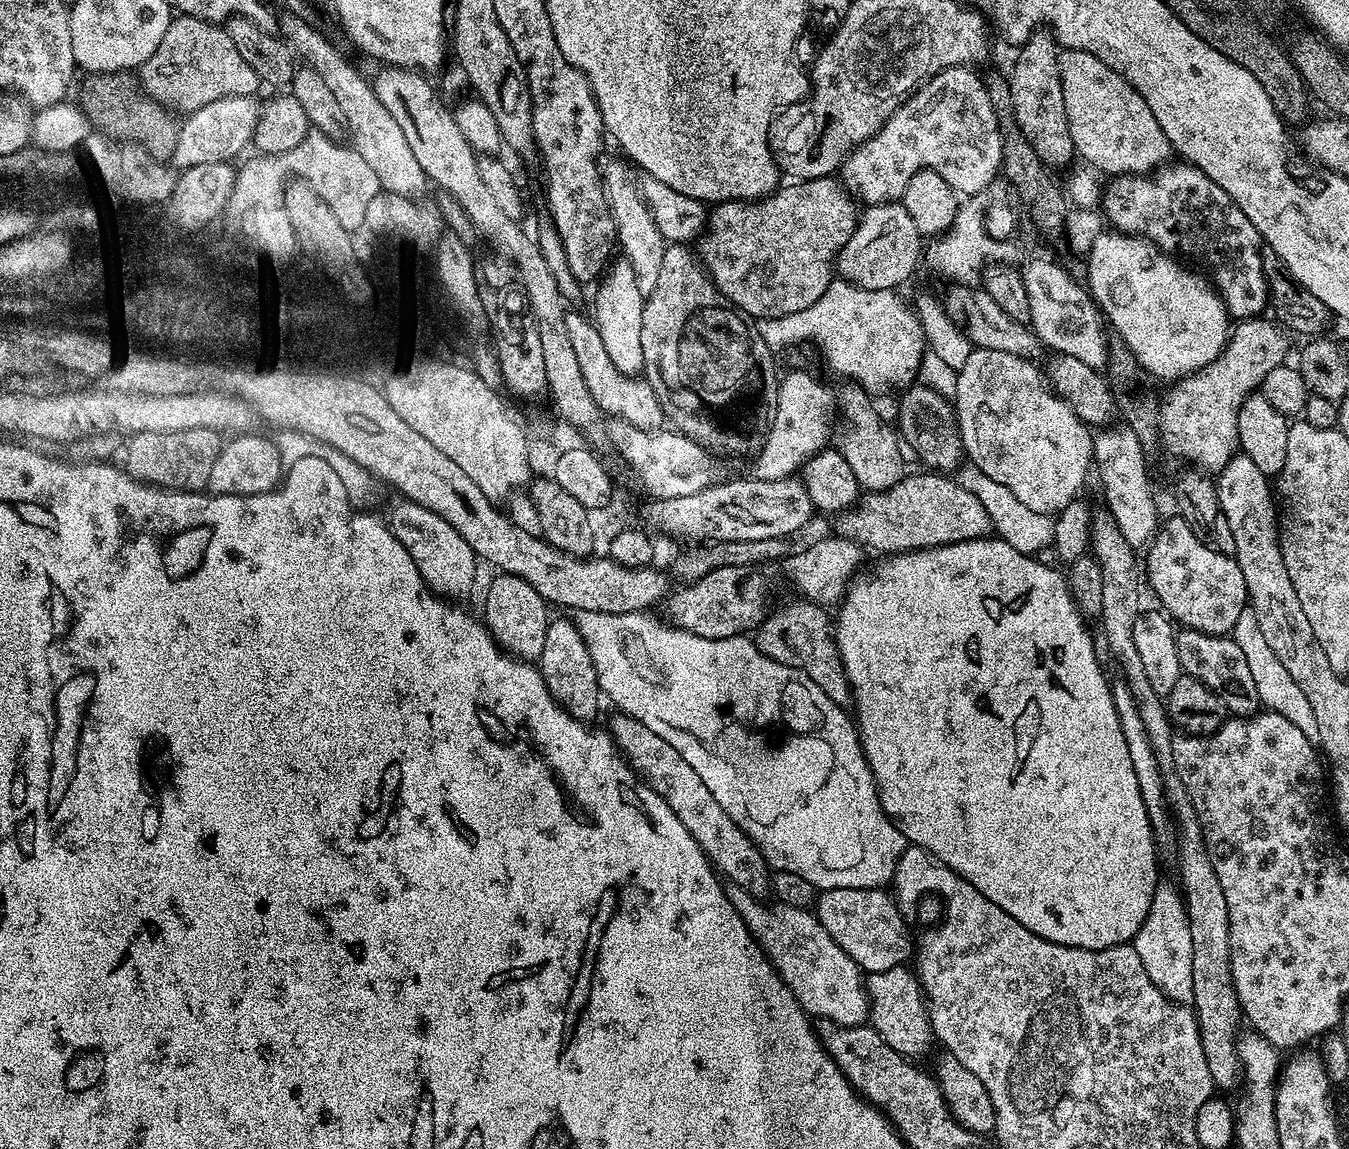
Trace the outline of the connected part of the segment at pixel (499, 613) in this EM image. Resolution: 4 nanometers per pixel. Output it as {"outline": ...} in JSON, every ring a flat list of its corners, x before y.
{"outline":[[496,574,484,592,482,623,505,652,521,660,536,662,542,654,542,646,546,646,546,630,550,623,548,611,548,601,530,586,530,582,517,576]]}

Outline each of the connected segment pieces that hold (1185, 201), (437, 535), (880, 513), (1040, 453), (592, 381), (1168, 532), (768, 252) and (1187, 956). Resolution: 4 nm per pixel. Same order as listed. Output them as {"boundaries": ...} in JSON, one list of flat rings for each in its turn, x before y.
{"boundaries":[[[1169,162,1151,174,1114,176,1107,182,1109,184,1105,183,1102,188,1102,216,1107,223,1108,220,1112,223,1109,225,1115,231,1126,232,1129,236,1142,236,1162,252,1189,256,1200,264,1208,263,1210,283,1222,298,1233,321,1259,317,1263,313,1260,311,1269,307,1268,279,1262,266,1262,241,1258,230,1254,222,1250,222,1250,218,1238,210,1238,202,1234,202,1234,198,1230,198,1230,194,1226,194,1226,190,1214,182,1214,178,1202,174,1202,170,1187,162]],[[405,498,397,501,397,504,389,506,386,523,394,538,398,538,402,546,406,546,406,554,414,558,424,585,441,598,466,595,476,580,476,564,478,565,478,558,474,550,470,550,466,538,462,538,462,534,458,534,458,530,454,530,454,526,450,526,446,518,434,514,434,510]],[[936,470,923,471,917,476,905,475,904,479,890,486,886,492,868,492,861,495,853,507,835,517,835,535,854,540,865,549,873,548,876,552,884,552,880,554,895,554,917,552,923,548,937,548,954,542,982,540,992,532,992,523,982,507,982,502,978,502,978,498,974,498,974,494,970,494,970,490,966,490,959,479]],[[973,347,966,366,958,373,960,392,954,399,954,415,960,425,960,435,966,445,966,456,971,467,982,470,994,482,1002,482,1029,510,1052,516,1081,495,1080,487,1093,471,1091,427,1076,417,1074,410,1048,383,1047,375,1036,369,1031,360,1002,350]],[[574,310,566,311,566,334,570,334,570,343,574,355,578,357,578,367,582,370,582,379,586,381,586,390,590,390,590,398,594,398,601,413,607,417,624,420,630,426,638,426,638,430,647,432,659,429,666,417,654,390,648,381,640,376,627,376,614,366,610,354,606,354,606,345,602,342,602,334,598,334,595,323]],[[1174,518,1159,525,1156,536,1146,549,1148,555,1148,572,1146,568,1146,584,1152,587,1154,595,1160,599,1159,607,1167,612,1177,625,1193,628,1202,634,1226,636,1233,631,1239,616,1249,607,1250,601,1246,590,1246,578,1242,578,1242,570,1235,556,1227,556,1219,552,1211,543,1205,542,1192,531,1181,518]],[[835,175,786,184,762,200,723,200,715,205,698,240,700,263,714,286,755,321,795,314,821,298,834,281,836,253,856,229,857,201]],[[1157,883,1150,910,1138,930,1134,947,1138,950,1138,958,1142,958,1142,966,1146,966,1146,974,1150,974,1150,982,1154,982,1154,986,1158,986,1158,990,1162,990,1162,994,1166,994,1174,1003,1188,1006,1192,1004,1193,991,1193,945,1190,943,1188,911,1181,893,1164,883]]]}

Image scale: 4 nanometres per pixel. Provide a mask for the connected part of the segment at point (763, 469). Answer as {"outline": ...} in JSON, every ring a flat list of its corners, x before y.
{"outline":[[808,372,783,373,776,390,776,407,763,437,764,449,756,456,755,479,786,480,795,477,804,463,829,447,828,411,834,408,834,392]]}

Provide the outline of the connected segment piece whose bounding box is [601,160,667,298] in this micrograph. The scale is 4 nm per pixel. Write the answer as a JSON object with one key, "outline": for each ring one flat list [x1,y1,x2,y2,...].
{"outline":[[606,160,601,165,601,180,616,224,617,245,623,250,621,252,623,259,630,262,630,266,633,267,637,289,647,298,658,282,662,257,667,245,641,197,637,179,630,172,631,167,625,161,622,162]]}

